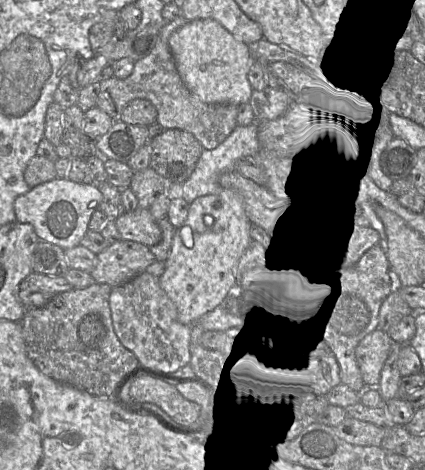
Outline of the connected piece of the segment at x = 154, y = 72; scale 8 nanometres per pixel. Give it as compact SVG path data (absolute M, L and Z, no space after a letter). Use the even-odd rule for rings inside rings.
M161 34L150 54L135 62L130 76L125 79L114 76L100 83L97 106L113 119L119 120L123 108L134 99L149 100L157 109L157 122L161 126L191 133L207 150L223 143L238 125L238 105L204 103L186 88L177 71L169 44L161 41Z

